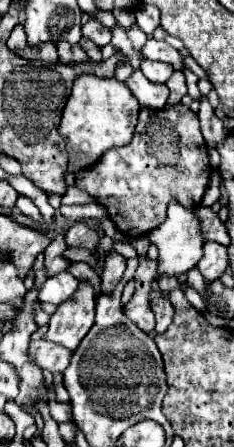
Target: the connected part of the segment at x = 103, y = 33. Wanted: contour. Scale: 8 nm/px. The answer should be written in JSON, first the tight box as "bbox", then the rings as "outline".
{"bbox":[83,18,111,48],"outline":[[[93,18],[83,24],[83,36],[87,40],[91,40],[99,48],[103,48],[103,46],[107,46],[111,42],[111,32],[103,24],[99,24],[97,20],[93,20]]]}

